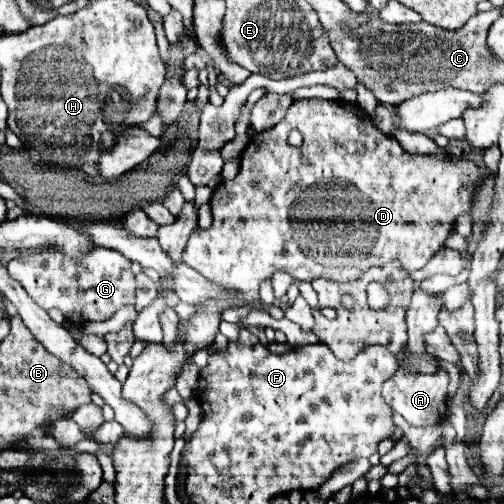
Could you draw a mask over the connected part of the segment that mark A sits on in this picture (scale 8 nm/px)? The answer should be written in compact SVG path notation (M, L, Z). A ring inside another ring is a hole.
M398 368L398 372L384 382L382 396L386 404L404 416L404 420L410 426L430 426L446 418L448 414L448 384L450 376L444 368L438 368L432 376L428 374L406 374L404 368Z

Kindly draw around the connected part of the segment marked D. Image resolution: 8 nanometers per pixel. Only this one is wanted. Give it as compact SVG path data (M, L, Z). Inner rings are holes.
M320 98L296 100L288 108L286 118L268 130L268 138L260 134L250 138L240 156L238 176L216 186L210 200L214 222L208 230L190 234L184 262L214 284L238 290L238 302L242 304L258 300L258 284L276 270L284 270L300 282L312 282L316 278L354 282L372 266L400 262L402 270L410 274L420 270L428 258L444 246L456 218L464 212L470 214L474 184L482 178L484 170L470 160L440 160L434 156L408 154L393 137L382 134L372 124L372 118L356 104ZM292 128L300 130L304 136L300 148L292 148L286 142ZM326 190L338 192L340 196L322 198L322 192ZM324 218L346 218L350 222L324 222Z

